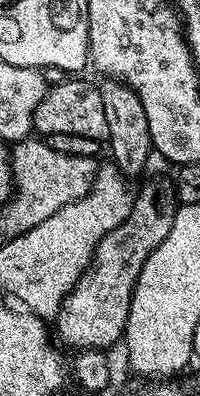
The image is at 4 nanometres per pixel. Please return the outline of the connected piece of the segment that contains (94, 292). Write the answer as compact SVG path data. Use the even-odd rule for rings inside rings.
M170 180L147 181L137 189L131 203L131 214L99 240L90 265L81 279L77 279L71 292L63 298L63 308L53 318L53 329L57 337L59 332L60 342L63 340L65 344L72 345L72 350L75 351L107 351L110 350L110 345L115 345L118 341L120 344L127 331L131 296L141 275L141 267L159 246L161 239L169 235L176 208L175 186Z

